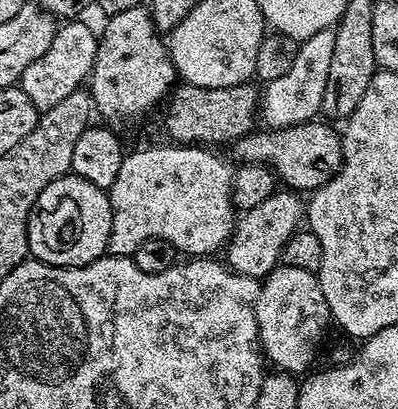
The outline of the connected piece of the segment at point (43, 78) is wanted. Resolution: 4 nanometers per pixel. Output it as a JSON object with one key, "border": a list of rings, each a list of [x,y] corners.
{"border":[[[63,21],[54,31],[48,52],[24,68],[20,85],[24,92],[28,92],[28,100],[36,104],[39,112],[60,104],[60,100],[72,96],[72,92],[83,89],[90,77],[98,51],[98,34],[88,23],[82,21]]]}

